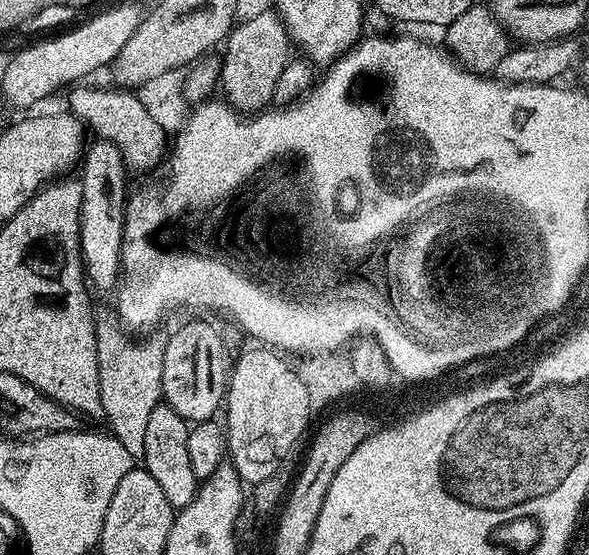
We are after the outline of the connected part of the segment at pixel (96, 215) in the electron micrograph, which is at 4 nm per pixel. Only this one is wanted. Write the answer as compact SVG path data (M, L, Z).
M96 140L85 149L80 164L83 202L80 211L80 251L85 263L85 275L99 288L104 280L120 276L121 242L126 229L120 219L120 195L128 187L127 171L121 152L110 141Z

